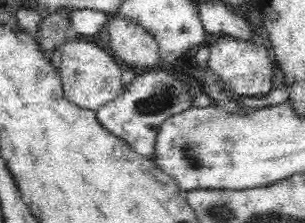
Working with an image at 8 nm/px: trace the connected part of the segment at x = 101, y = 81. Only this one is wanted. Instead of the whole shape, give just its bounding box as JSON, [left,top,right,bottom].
[59,35,125,111]

